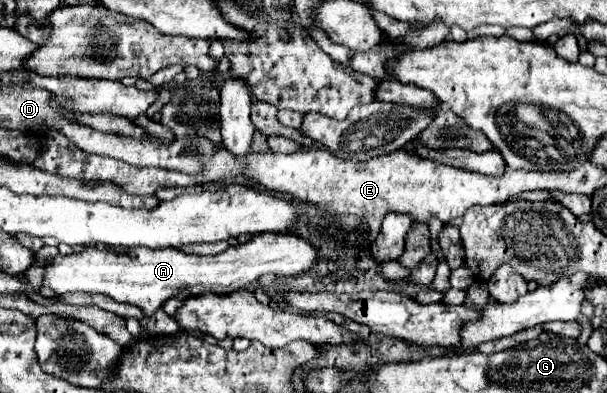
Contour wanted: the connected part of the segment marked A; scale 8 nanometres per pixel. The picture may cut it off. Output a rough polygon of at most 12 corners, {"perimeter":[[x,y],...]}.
{"perimeter":[[257,234],[217,256],[175,248],[57,254],[55,294],[107,294],[153,316],[179,292],[301,276],[321,254]]}

